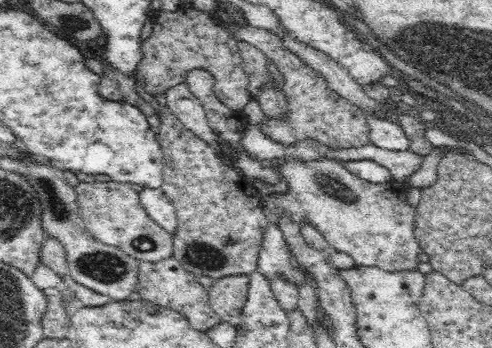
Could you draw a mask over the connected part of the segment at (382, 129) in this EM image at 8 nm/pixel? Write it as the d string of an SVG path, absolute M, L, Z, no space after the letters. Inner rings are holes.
M368 110L366 118L369 124L371 143L374 146L392 152L409 150L409 138L398 123L376 117L374 110Z

